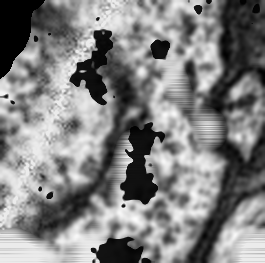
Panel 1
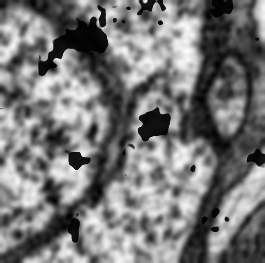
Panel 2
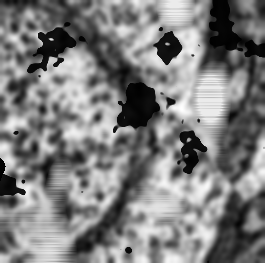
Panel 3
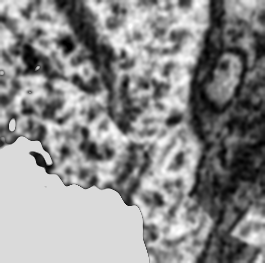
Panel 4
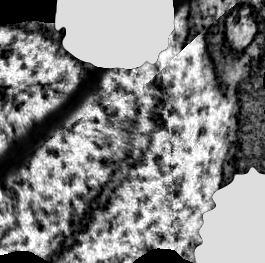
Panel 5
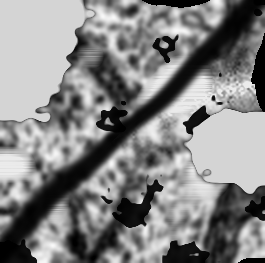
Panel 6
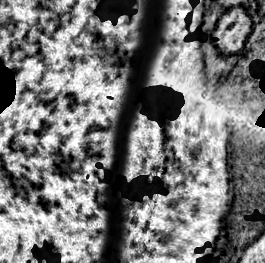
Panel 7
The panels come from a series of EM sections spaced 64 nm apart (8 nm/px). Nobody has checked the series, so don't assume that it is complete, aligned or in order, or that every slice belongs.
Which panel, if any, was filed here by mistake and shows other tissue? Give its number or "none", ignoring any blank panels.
none

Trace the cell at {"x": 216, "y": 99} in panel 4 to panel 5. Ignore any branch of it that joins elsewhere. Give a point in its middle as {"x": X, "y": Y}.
{"x": 241, "y": 29}

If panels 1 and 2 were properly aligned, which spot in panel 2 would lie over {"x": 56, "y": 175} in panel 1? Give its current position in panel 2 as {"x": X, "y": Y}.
{"x": 40, "y": 182}

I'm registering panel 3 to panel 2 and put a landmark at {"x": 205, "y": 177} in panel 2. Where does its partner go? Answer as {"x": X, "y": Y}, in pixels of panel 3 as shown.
{"x": 218, "y": 195}

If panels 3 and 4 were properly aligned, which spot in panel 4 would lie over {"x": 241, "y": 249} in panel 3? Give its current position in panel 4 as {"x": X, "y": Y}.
{"x": 219, "y": 262}

